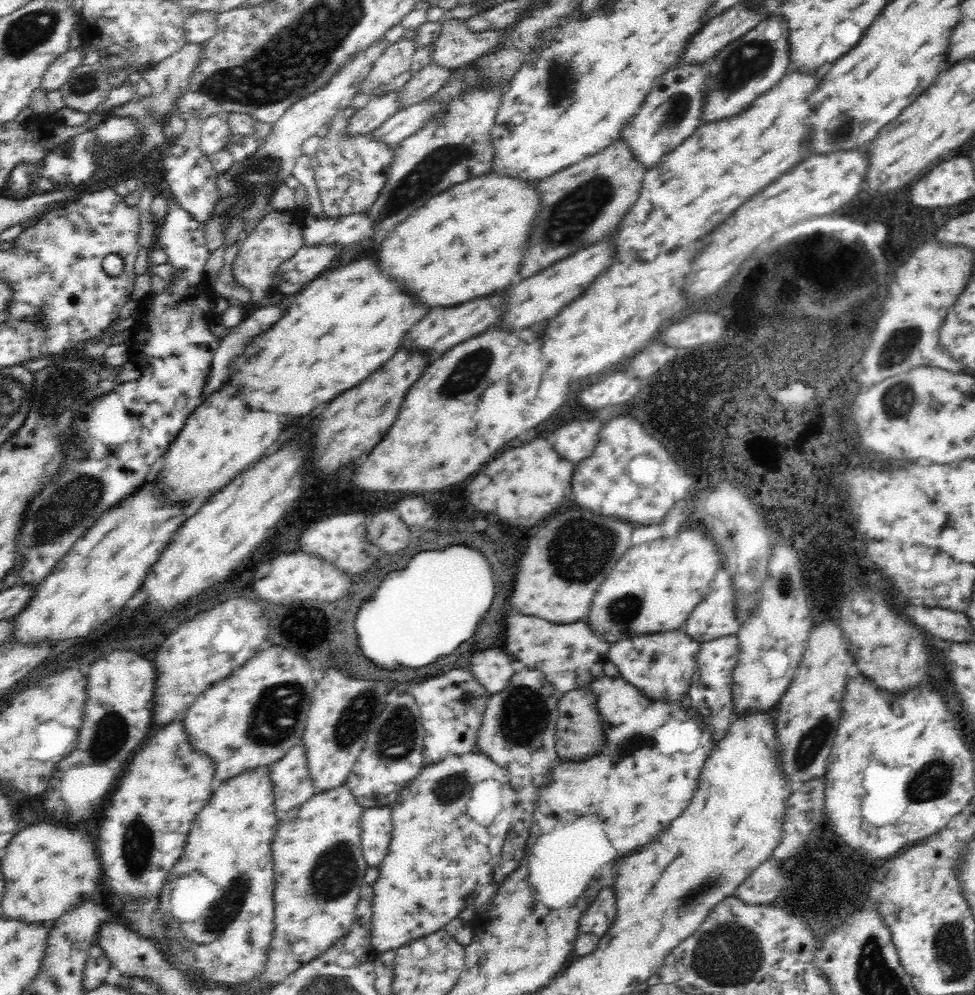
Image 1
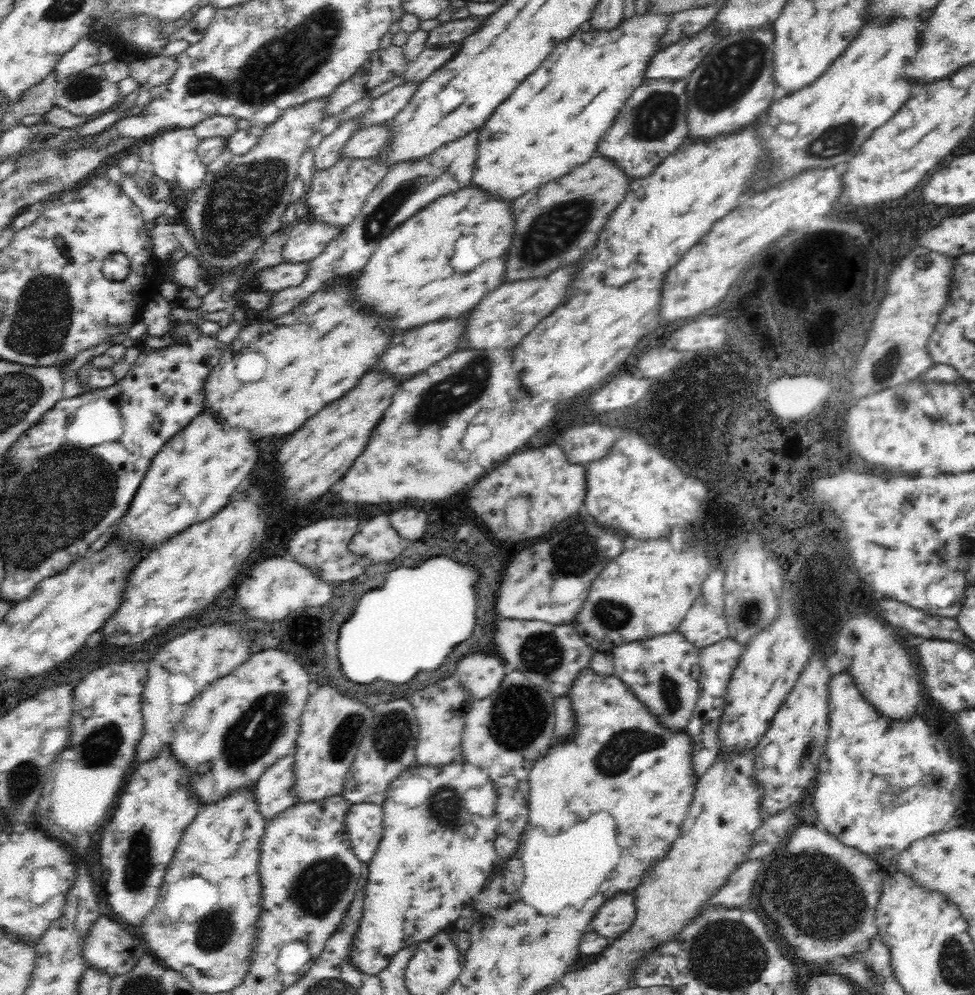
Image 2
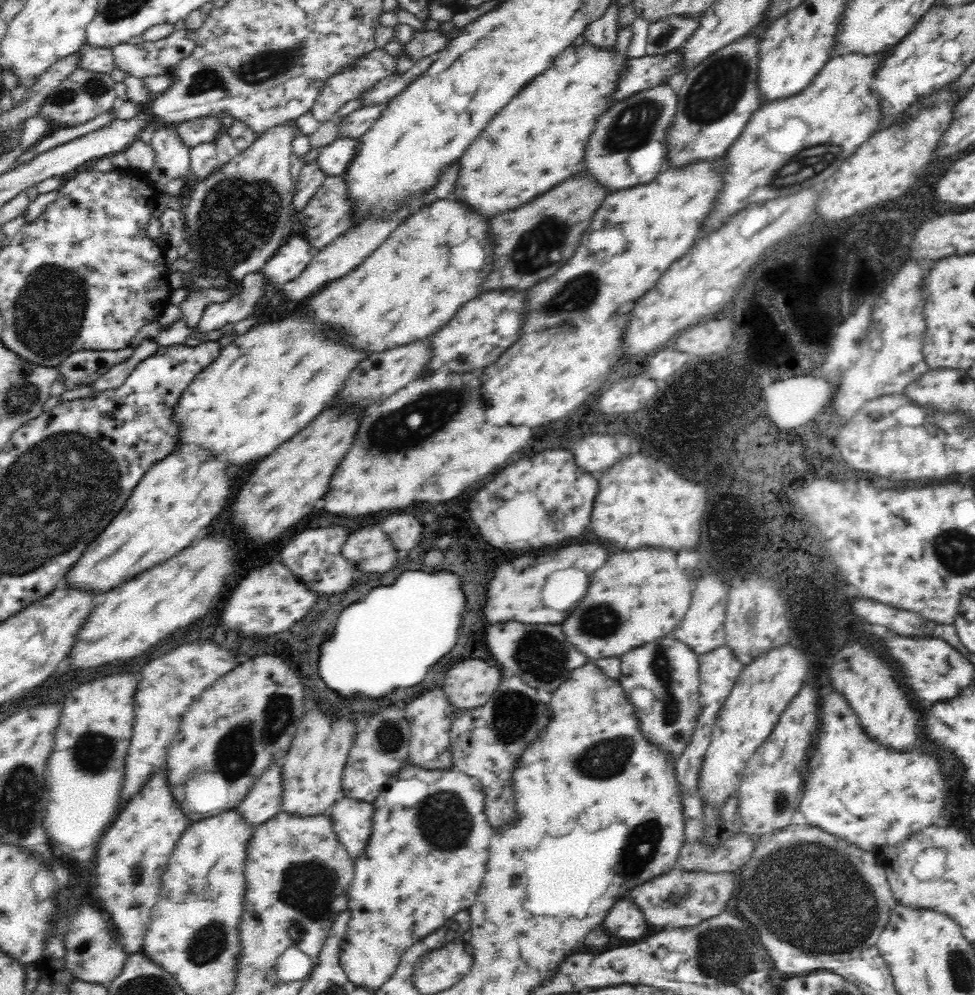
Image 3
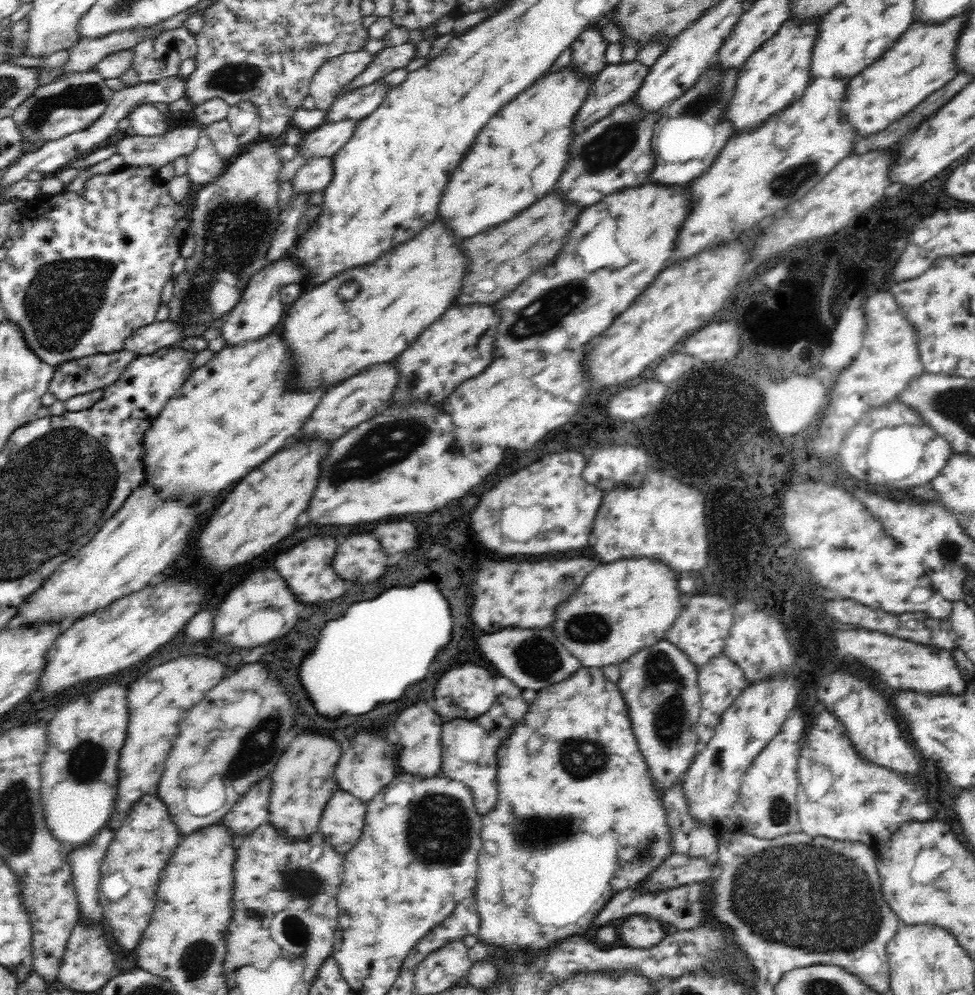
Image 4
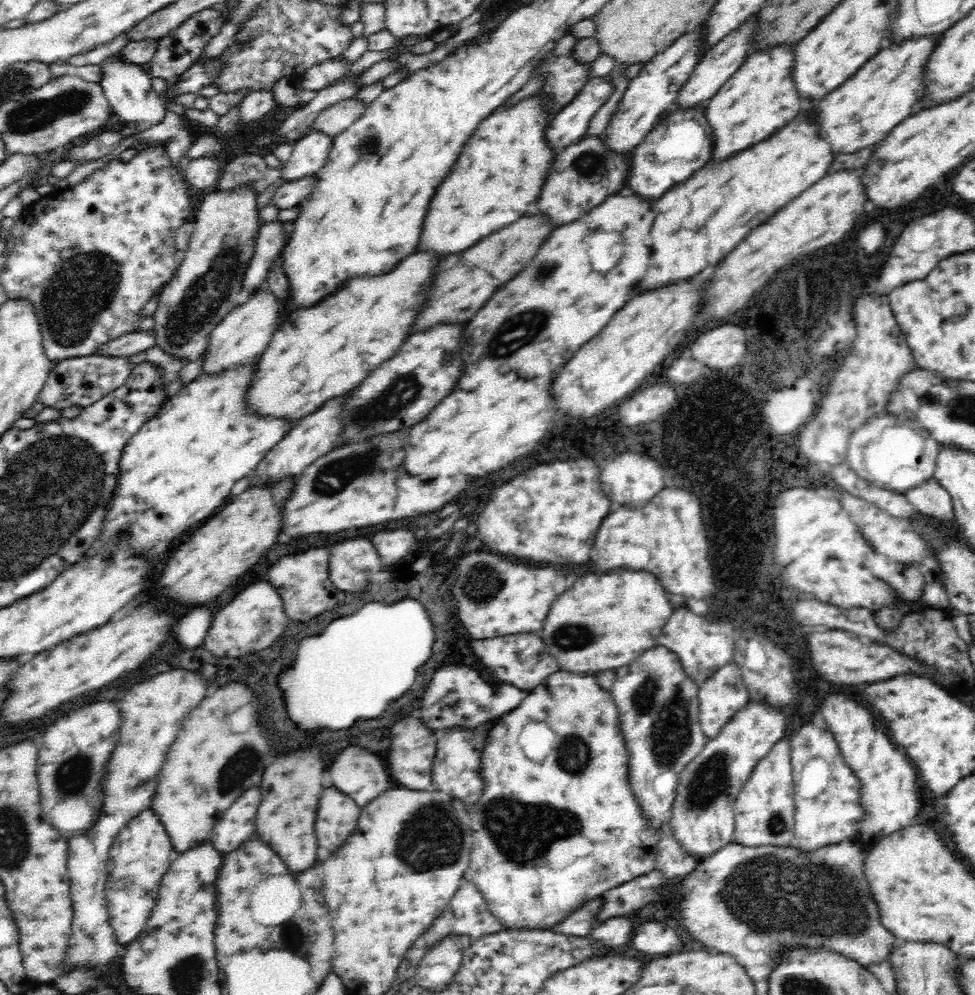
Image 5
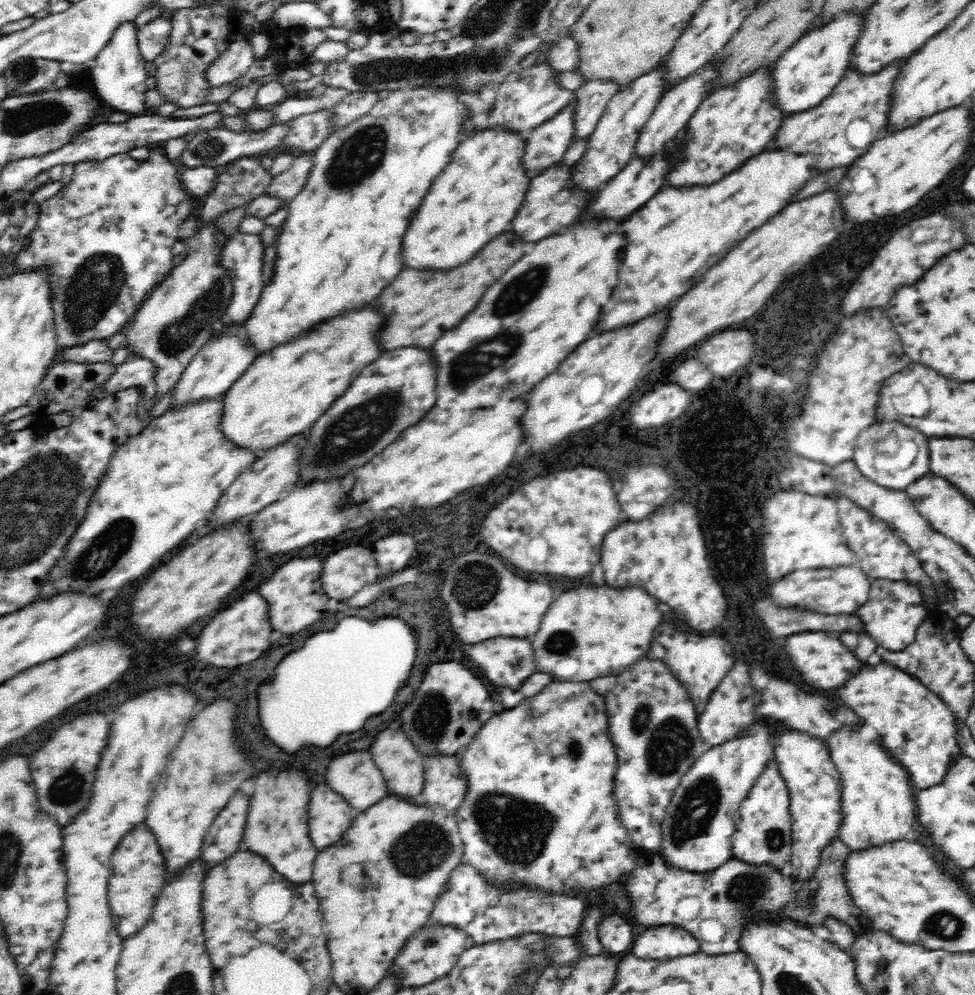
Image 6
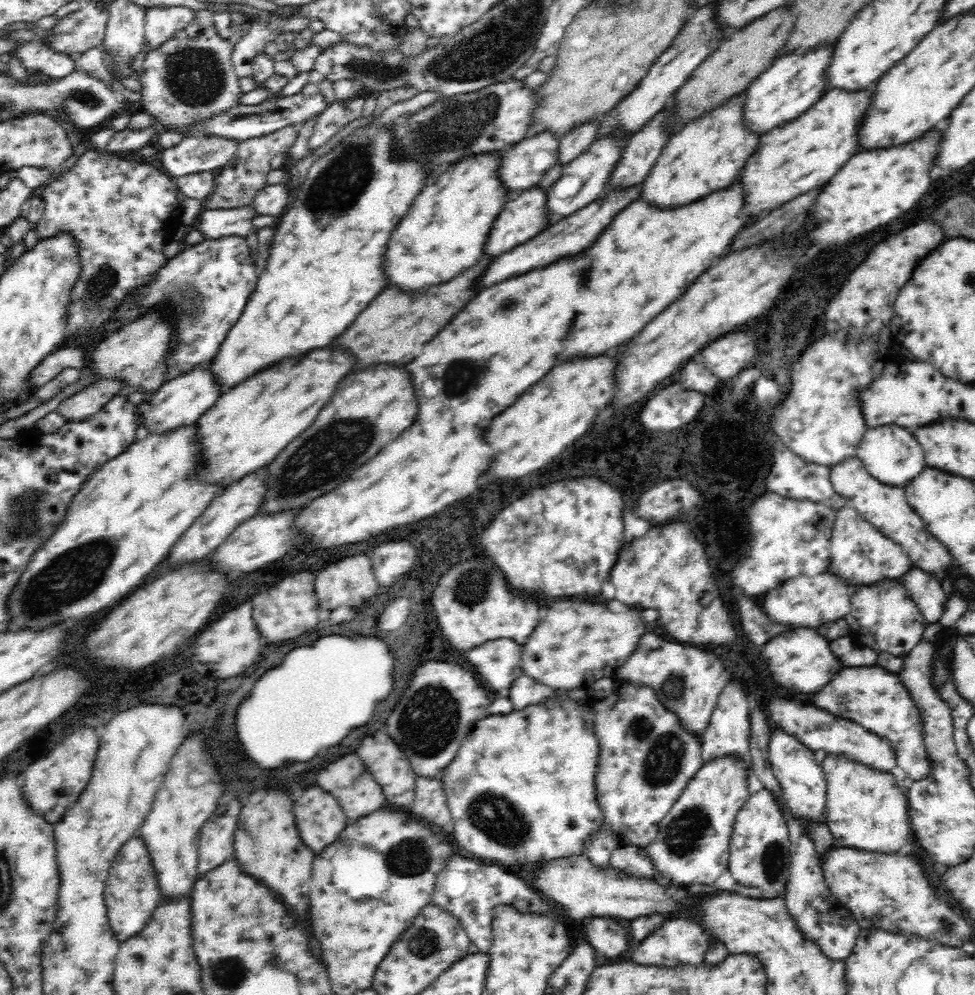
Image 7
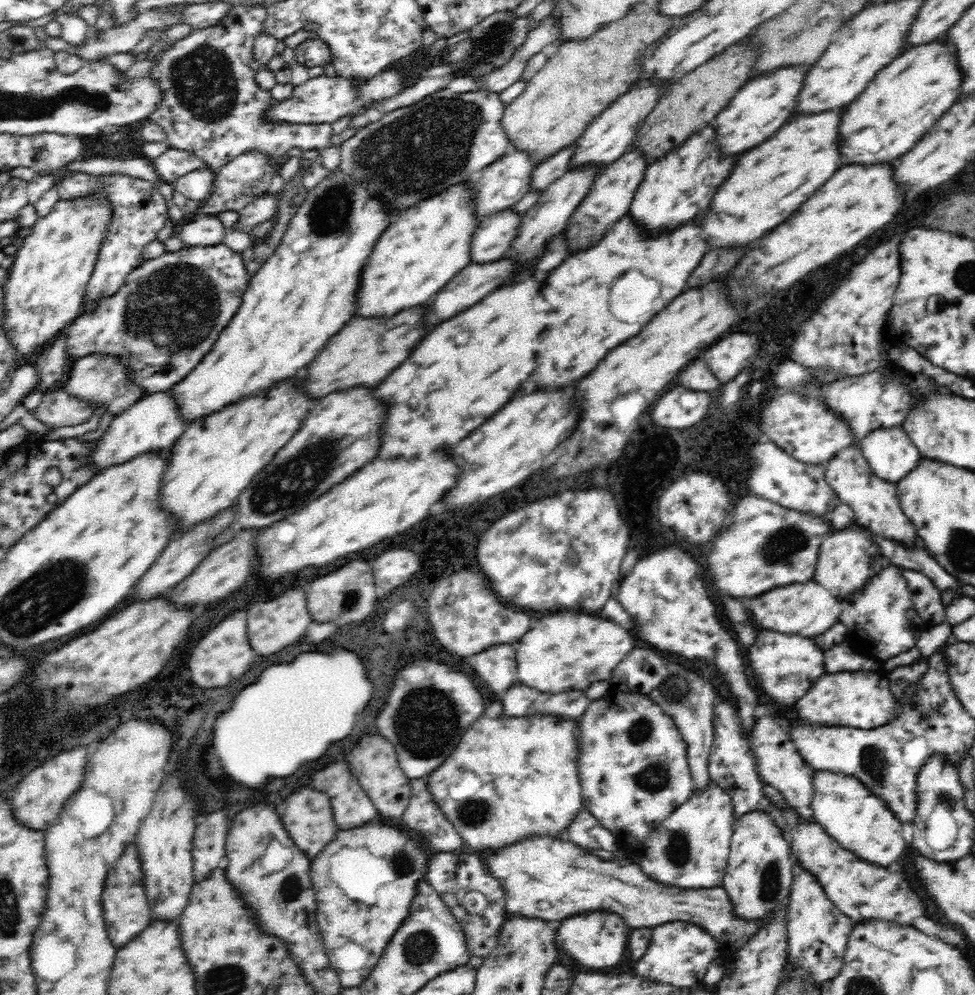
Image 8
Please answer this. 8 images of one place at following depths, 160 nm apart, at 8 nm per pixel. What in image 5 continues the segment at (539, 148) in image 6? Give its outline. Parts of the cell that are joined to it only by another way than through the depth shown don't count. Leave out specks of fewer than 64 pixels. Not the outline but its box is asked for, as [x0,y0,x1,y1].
[549,75,614,150]

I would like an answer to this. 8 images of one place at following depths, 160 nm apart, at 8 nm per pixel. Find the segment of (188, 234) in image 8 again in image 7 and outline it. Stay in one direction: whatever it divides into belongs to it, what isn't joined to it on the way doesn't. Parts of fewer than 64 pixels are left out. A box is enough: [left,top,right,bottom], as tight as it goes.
[196,204,258,239]

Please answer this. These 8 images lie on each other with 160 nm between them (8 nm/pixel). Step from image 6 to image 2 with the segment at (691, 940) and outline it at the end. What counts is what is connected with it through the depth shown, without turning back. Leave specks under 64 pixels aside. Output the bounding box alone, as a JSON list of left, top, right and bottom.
[590,892,635,939]

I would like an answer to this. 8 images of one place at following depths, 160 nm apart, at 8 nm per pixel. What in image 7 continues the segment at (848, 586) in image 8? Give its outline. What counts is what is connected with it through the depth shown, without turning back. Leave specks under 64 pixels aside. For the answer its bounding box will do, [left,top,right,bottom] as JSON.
[828,504,915,586]

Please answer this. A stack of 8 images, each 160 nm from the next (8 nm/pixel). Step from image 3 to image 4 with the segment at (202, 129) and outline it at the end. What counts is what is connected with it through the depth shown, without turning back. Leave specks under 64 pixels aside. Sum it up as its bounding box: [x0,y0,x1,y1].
[72,121,201,171]

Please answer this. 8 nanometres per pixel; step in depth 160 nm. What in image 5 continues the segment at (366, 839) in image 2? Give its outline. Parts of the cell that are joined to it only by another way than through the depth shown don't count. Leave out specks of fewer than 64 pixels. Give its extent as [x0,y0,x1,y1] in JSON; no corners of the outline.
[316,788,361,854]

